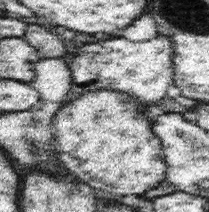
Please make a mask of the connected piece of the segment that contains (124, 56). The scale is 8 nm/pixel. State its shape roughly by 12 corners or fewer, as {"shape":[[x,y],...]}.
{"shape":[[161,33],[89,43],[68,64],[71,100],[105,87],[151,107],[173,85]]}

